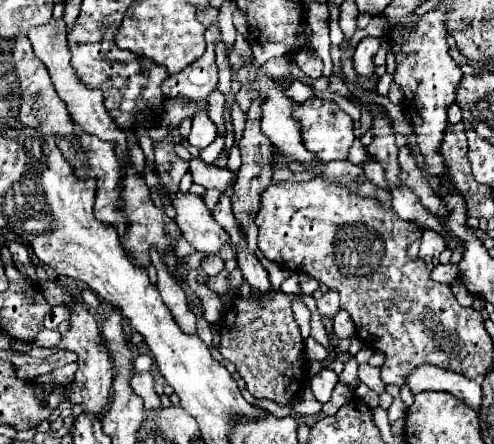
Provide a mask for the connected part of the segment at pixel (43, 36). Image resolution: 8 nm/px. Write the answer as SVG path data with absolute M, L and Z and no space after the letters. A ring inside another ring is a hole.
M59 18L59 20L51 20L43 26L37 26L37 28L31 28L27 32L27 38L29 42L33 44L33 50L35 54L41 58L41 62L47 66L47 70L51 72L51 78L53 78L53 84L55 84L55 90L59 94L59 98L67 104L67 110L73 118L73 122L77 126L81 126L87 134L91 136L97 136L101 140L109 140L109 142L115 142L117 146L117 154L119 156L127 156L127 142L125 142L125 134L117 128L115 120L107 114L105 106L103 106L103 94L99 94L99 90L95 88L89 88L89 86L83 86L83 82L79 82L79 76L75 74L75 68L71 66L71 50L67 46L67 28L65 28L65 20Z

